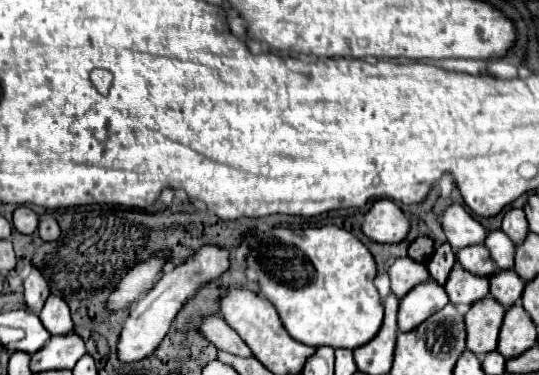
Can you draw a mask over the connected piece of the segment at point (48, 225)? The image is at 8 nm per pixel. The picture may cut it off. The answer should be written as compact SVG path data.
M46 215L46 217L40 219L38 233L40 233L40 237L42 237L44 241L54 241L54 237L58 237L58 233L60 233L60 227L58 227L58 223L56 223L54 217Z

